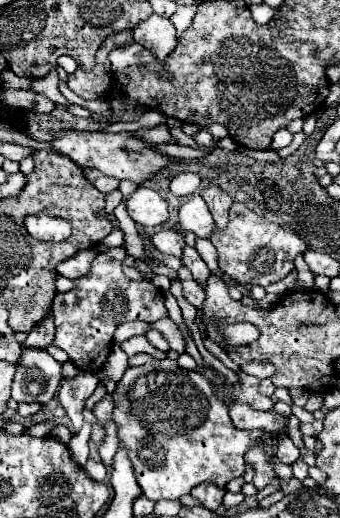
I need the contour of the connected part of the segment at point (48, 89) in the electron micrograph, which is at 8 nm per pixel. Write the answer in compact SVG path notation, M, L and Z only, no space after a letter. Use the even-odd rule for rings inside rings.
M57 65L51 69L49 75L47 77L41 77L41 79L37 79L37 81L33 81L31 83L31 89L33 91L37 91L37 93L43 93L43 95L47 95L53 103L61 103L61 105L65 105L67 107L67 99L61 95L61 91L59 91L59 87L57 87Z

